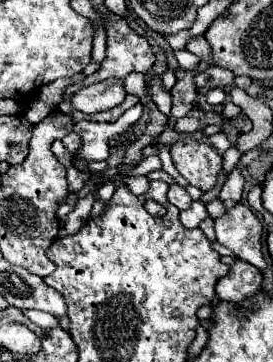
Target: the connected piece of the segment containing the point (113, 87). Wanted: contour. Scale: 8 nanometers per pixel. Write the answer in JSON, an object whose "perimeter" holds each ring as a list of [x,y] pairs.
{"perimeter":[[[105,79],[101,83],[89,85],[73,95],[73,107],[83,113],[99,113],[111,107],[117,107],[125,101],[123,79]]]}

